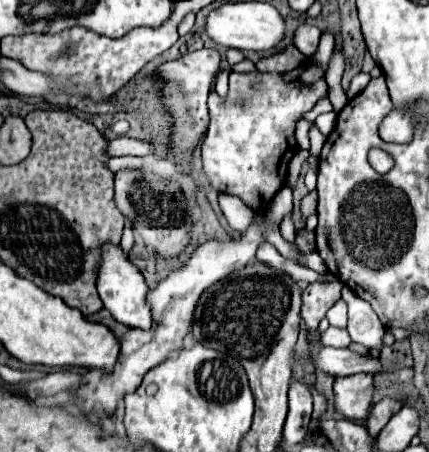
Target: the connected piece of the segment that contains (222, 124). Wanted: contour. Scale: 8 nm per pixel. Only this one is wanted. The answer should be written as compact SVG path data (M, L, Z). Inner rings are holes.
M310 62L302 64L300 68L286 72L286 74L230 74L230 88L226 98L220 98L214 90L208 96L208 110L210 110L210 124L208 124L208 134L202 144L202 162L204 162L204 172L210 178L210 184L224 194L234 194L242 198L250 208L262 210L266 208L272 196L286 184L286 170L288 164L296 152L296 140L294 140L294 126L300 120L304 112L308 112L316 100L326 96L328 86L324 80L324 70ZM244 96L246 104L236 106L236 100Z

